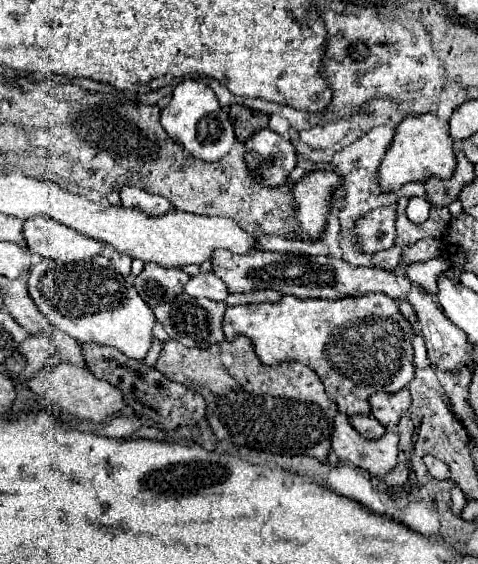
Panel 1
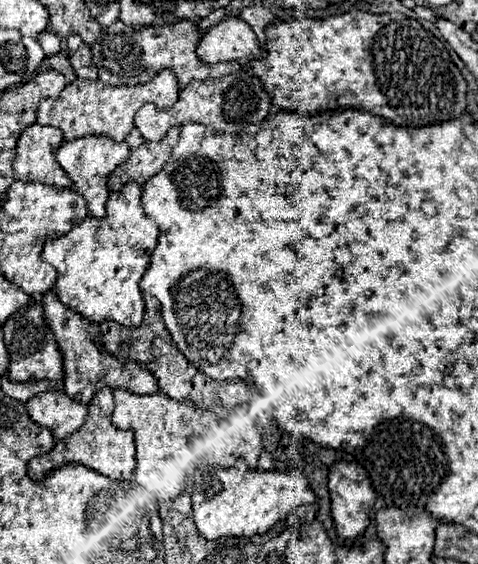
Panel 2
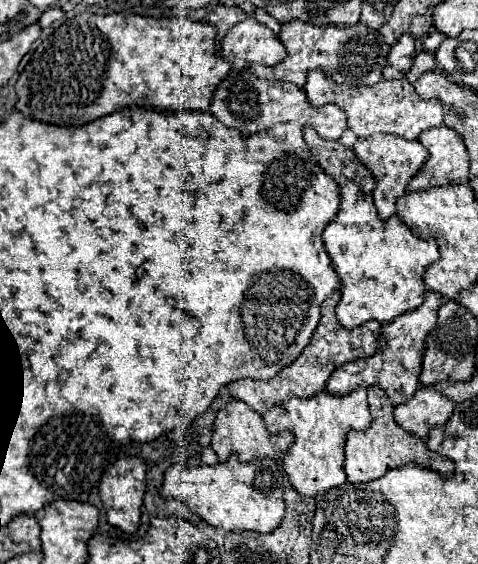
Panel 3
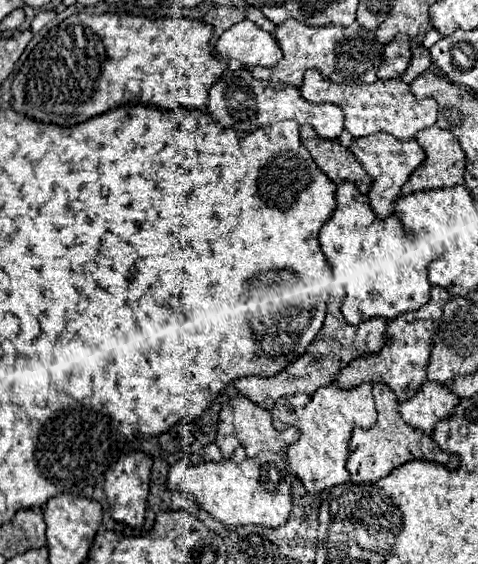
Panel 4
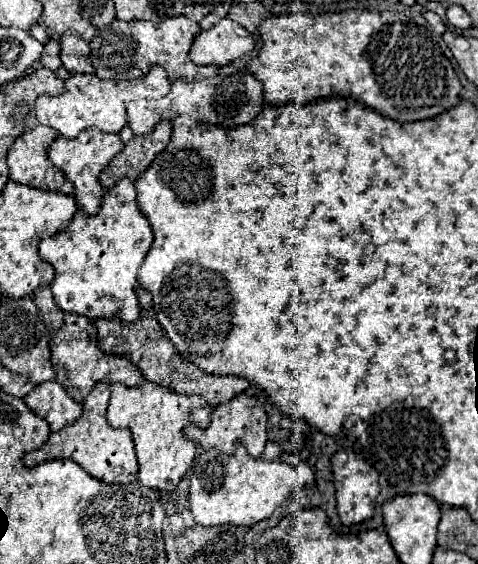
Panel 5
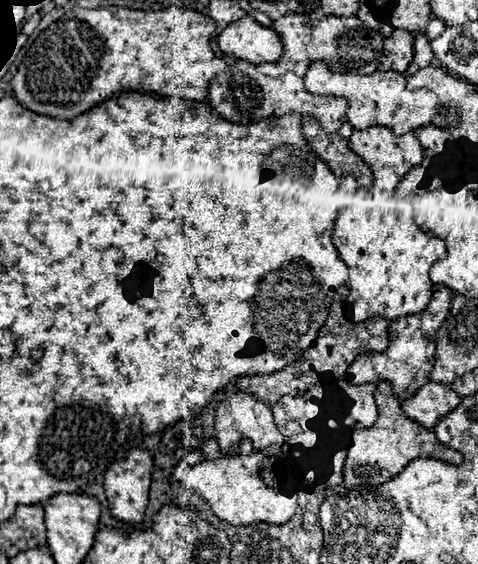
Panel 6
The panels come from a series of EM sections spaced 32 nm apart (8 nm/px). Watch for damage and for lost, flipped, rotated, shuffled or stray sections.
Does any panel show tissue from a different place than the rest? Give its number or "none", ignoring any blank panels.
1

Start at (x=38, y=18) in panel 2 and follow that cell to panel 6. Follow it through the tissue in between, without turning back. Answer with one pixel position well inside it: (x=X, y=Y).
(x=461, y=3)

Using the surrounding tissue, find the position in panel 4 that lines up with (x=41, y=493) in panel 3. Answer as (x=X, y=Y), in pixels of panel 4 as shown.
(x=46, y=491)

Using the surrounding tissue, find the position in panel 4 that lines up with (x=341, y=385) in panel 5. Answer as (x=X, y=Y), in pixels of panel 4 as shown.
(x=141, y=383)

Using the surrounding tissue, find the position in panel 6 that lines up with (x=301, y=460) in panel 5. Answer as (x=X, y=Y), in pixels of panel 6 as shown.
(x=182, y=461)

